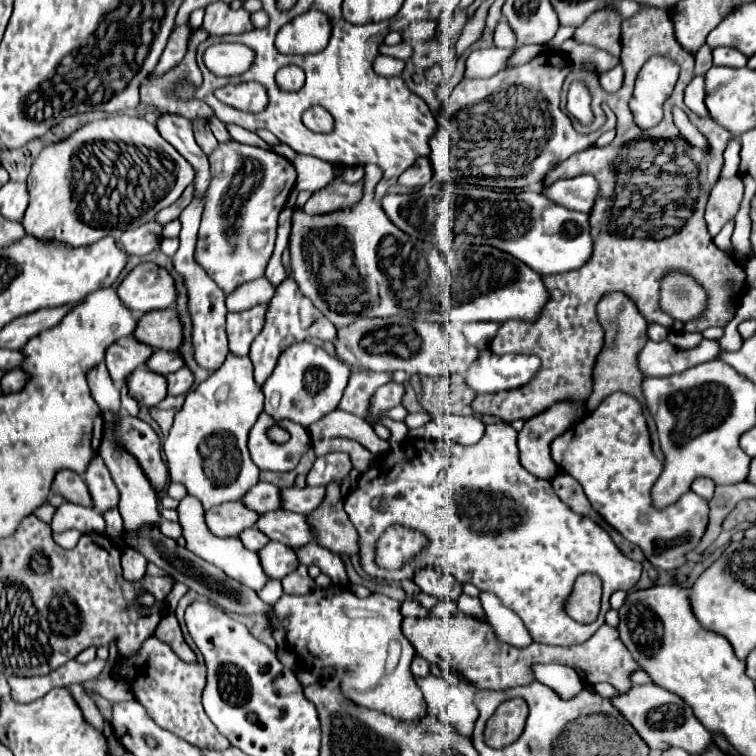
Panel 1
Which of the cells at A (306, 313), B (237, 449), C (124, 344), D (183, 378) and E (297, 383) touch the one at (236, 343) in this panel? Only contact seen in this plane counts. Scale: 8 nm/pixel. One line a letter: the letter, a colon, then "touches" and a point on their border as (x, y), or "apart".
A: touches (260, 330)
B: touches (237, 355)
C: apart
D: apart
E: apart

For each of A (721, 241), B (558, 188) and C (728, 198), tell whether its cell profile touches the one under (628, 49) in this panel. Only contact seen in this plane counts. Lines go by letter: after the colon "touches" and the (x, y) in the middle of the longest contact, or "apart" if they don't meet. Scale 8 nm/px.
A: touches (720, 248)
B: touches (579, 175)
C: touches (705, 207)

